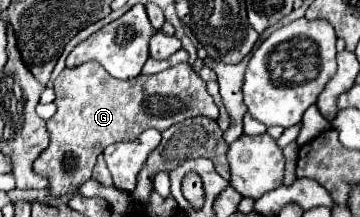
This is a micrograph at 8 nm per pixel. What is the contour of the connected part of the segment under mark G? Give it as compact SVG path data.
M87 61L77 67L65 67L61 75L55 79L55 105L57 113L47 121L47 129L51 133L51 143L49 147L39 155L39 159L33 163L33 169L49 177L51 187L49 191L53 195L63 195L63 193L73 193L77 191L85 181L89 181L93 165L97 161L97 155L103 153L103 149L113 143L113 141L129 141L143 133L145 129L167 129L179 121L185 121L187 117L209 117L209 119L219 119L219 107L213 103L213 97L207 93L207 83L187 65L181 63L177 67L171 67L167 71L161 71L157 75L137 75L133 79L115 79L111 77L101 63L97 61Z

